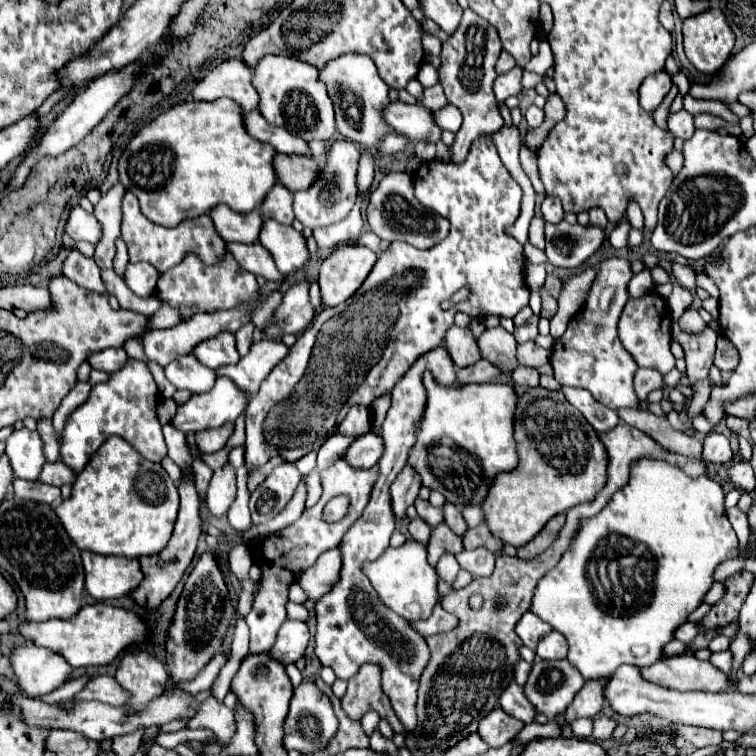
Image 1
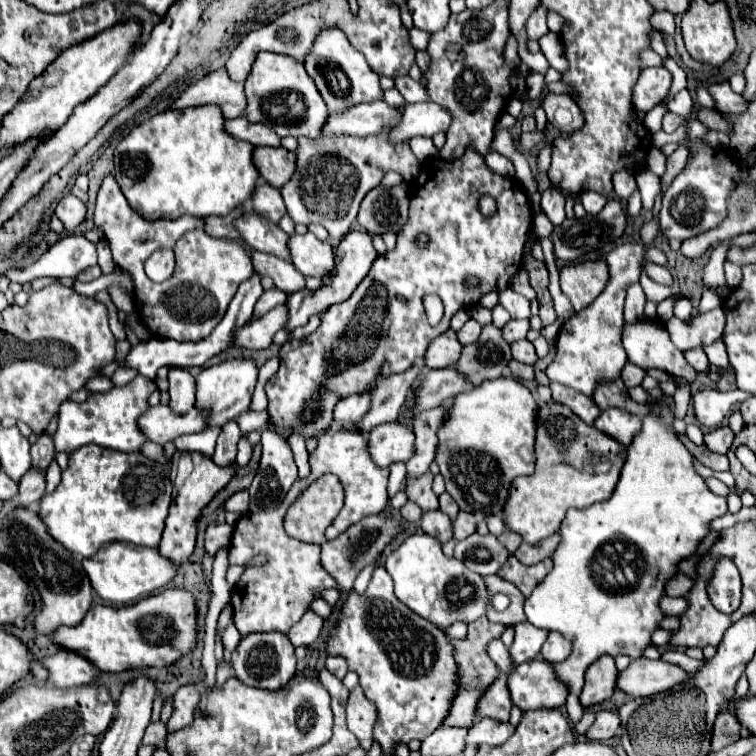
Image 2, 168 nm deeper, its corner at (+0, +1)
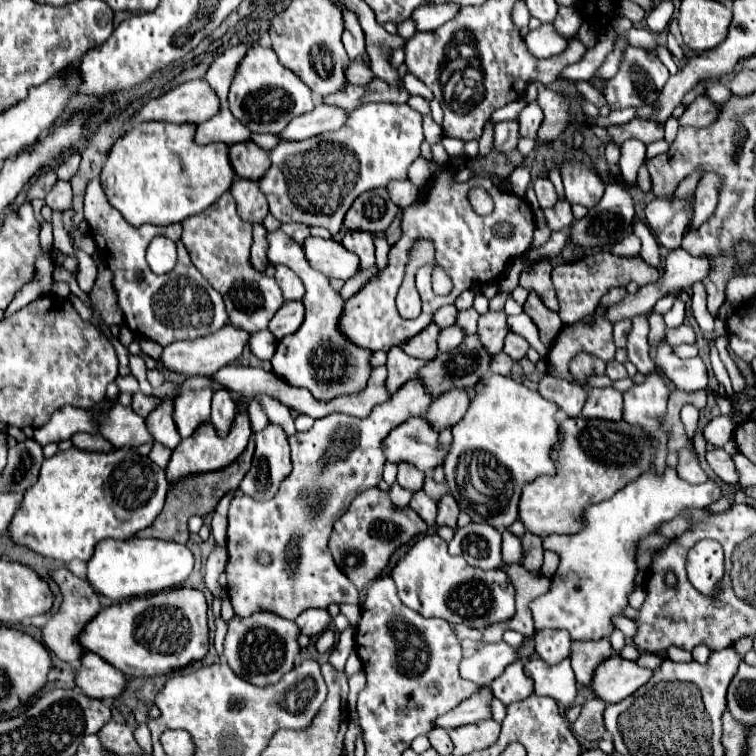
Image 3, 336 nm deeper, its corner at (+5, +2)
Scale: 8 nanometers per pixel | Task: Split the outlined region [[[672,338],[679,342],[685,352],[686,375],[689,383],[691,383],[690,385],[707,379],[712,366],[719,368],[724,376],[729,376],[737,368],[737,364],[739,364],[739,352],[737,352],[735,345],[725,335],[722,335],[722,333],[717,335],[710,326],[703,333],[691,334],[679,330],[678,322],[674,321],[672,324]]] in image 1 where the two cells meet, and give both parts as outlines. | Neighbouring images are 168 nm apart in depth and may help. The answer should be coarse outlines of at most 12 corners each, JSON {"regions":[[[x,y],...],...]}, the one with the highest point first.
{"regions":[[[674,321],[672,338],[685,352],[690,385],[714,366],[717,333],[684,333]],[[725,335],[716,340],[714,367],[724,376],[737,368],[737,348]]]}

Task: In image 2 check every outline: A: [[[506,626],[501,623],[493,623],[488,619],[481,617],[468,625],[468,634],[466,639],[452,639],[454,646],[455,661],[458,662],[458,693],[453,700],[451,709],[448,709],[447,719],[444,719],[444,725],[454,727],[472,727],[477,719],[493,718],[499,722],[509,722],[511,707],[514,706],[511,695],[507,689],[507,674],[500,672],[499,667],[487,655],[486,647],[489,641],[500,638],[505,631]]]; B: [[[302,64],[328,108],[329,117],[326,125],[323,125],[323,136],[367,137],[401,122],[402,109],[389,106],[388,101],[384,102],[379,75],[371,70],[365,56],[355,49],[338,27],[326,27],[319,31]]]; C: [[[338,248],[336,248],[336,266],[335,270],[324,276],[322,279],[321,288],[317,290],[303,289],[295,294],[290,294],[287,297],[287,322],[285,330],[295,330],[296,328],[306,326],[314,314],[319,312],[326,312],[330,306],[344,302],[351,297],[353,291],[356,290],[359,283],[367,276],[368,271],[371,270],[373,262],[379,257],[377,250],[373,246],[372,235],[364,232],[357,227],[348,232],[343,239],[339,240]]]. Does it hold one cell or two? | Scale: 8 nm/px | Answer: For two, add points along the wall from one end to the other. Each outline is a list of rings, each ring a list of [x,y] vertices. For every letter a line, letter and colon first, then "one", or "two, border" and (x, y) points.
A: two, border (500, 673), (478, 698), (477, 718)
B: two, border (381, 99), (359, 102), (348, 108), (329, 113)
C: one

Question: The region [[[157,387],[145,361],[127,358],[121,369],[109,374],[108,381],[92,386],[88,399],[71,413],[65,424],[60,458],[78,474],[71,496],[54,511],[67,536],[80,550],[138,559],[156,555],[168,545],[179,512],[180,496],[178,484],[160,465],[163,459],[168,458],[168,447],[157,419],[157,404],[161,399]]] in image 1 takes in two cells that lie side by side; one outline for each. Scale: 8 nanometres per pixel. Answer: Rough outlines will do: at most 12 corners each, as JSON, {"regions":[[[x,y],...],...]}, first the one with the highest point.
{"regions":[[[127,358],[69,416],[61,460],[80,473],[118,436],[161,464],[161,399]],[[110,436],[55,508],[80,550],[168,545],[178,484]]]}

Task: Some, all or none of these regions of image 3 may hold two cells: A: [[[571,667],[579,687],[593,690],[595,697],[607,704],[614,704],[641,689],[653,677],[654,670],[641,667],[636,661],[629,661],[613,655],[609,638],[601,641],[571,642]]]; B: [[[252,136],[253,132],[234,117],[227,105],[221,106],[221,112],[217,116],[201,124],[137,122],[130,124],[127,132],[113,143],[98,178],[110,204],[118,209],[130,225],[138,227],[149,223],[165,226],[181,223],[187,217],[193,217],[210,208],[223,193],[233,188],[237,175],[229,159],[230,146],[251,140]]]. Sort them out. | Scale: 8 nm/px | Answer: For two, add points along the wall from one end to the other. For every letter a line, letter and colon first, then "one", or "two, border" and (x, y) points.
A: two, border (612, 653), (596, 668), (590, 688)
B: two, border (197, 124), (194, 137), (199, 143), (220, 141), (225, 142), (229, 146)

